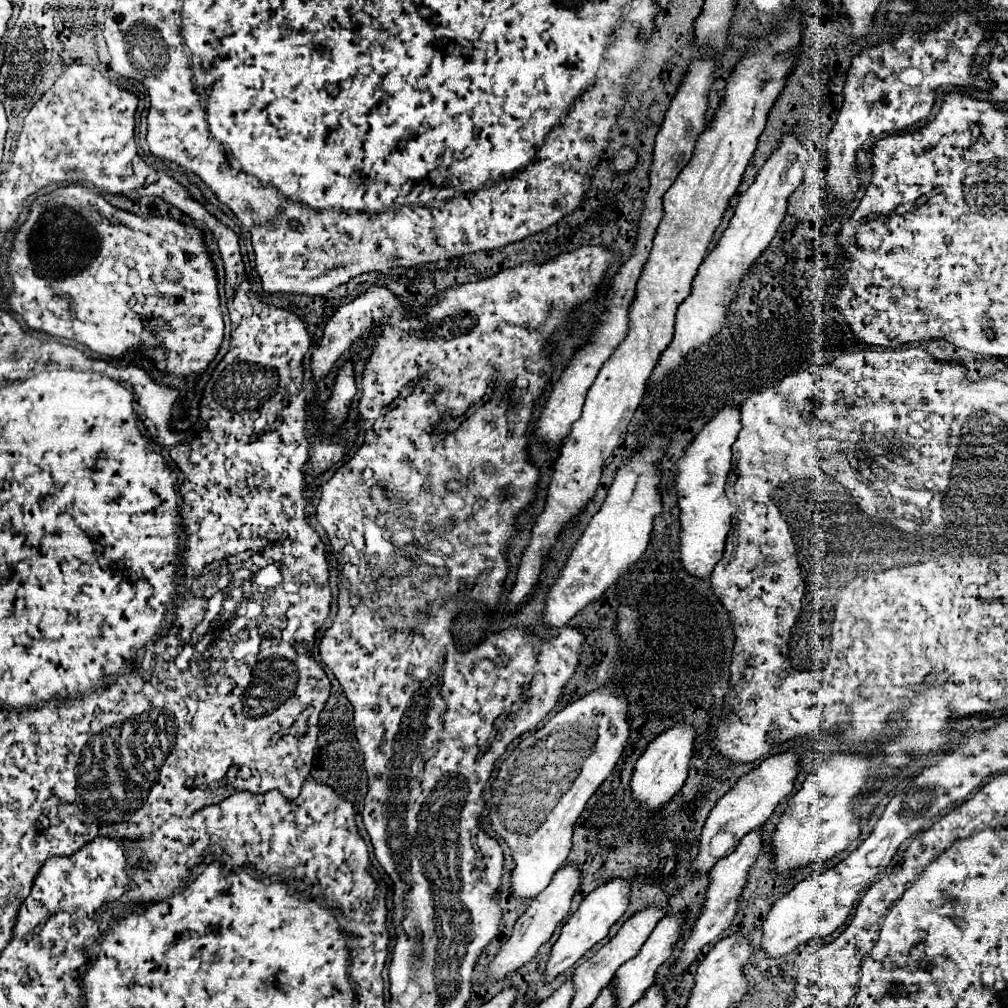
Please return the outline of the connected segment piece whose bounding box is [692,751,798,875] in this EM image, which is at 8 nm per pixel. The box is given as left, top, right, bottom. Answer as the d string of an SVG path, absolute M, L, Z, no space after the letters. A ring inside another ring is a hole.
M788 751L782 755L774 755L760 763L760 767L752 769L748 775L740 777L740 781L716 803L712 813L706 819L706 825L700 835L700 851L692 863L692 871L704 875L710 873L718 859L732 853L734 847L740 843L740 839L750 833L752 829L758 829L768 821L776 805L792 791L794 779L798 775L798 755Z

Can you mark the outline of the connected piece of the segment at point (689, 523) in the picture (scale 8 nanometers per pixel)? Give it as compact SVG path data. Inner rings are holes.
M728 405L716 411L700 433L694 435L684 455L676 461L676 493L680 509L680 565L694 577L710 577L714 565L722 559L724 543L732 527L732 507L724 495L724 483L730 471L730 447L736 441L740 423L738 405Z

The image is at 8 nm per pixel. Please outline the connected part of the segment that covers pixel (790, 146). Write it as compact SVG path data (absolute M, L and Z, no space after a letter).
M794 131L792 135L784 135L780 147L768 157L768 161L758 171L750 189L740 195L738 207L734 211L734 217L730 219L728 229L724 231L716 249L712 249L702 261L702 265L698 267L698 273L692 283L692 293L678 307L674 339L662 353L658 365L654 367L650 377L652 383L660 383L666 373L671 373L679 367L686 355L697 349L700 343L717 335L727 323L727 311L740 287L742 275L750 269L750 265L760 257L760 253L774 239L786 215L788 197L802 183L804 171L814 159L814 153L816 153L816 143L812 139L802 143Z

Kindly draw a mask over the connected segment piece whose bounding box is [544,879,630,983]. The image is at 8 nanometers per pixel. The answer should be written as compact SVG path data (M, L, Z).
M614 879L598 889L594 889L578 907L578 911L566 921L566 925L562 927L562 933L558 937L558 941L552 947L550 959L546 963L544 969L544 981L552 983L560 973L568 971L592 945L596 945L598 941L602 941L610 927L622 917L622 913L628 907L628 893L630 893L630 883L626 883L624 879Z

